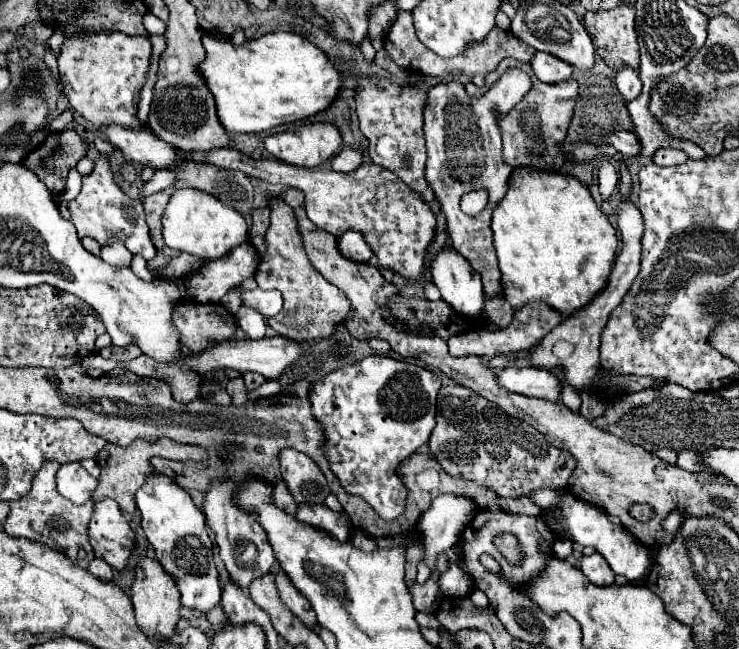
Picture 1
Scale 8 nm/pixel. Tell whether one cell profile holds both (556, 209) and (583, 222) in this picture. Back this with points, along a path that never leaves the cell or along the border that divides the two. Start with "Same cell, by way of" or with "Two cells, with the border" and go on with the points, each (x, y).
Same cell, by way of (569, 217)

